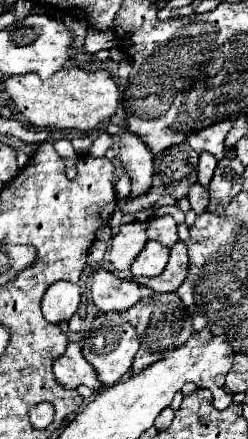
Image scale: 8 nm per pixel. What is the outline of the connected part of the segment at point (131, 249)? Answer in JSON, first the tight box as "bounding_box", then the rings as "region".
{"bounding_box":[109,222,147,272],"region":[[[129,222],[119,228],[119,234],[111,240],[109,260],[117,272],[129,270],[137,254],[143,250],[147,242],[147,222]]]}

